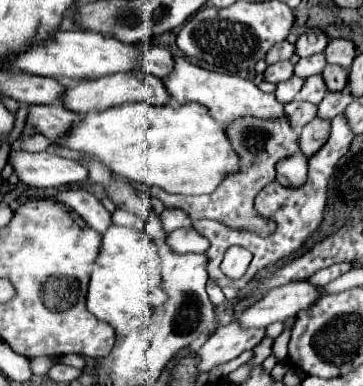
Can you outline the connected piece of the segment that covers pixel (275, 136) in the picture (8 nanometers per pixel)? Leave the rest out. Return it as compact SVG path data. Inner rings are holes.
M239 119L227 127L227 135L231 139L233 149L241 155L241 171L237 175L229 175L211 195L165 195L163 201L167 207L177 207L189 213L191 221L197 219L213 219L225 223L227 227L257 231L257 235L271 235L275 223L271 219L261 219L257 211L253 211L255 195L271 181L275 181L275 165L299 153L299 129L293 129L289 121L265 121L265 119Z

